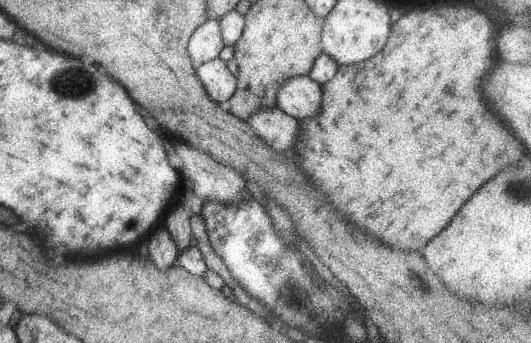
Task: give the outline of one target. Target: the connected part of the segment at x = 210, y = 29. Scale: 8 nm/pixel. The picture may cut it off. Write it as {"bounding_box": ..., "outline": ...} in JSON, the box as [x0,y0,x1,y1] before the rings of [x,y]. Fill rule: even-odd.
{"bounding_box":[187,18,224,68],"outline":[[[214,18],[214,20],[204,22],[192,32],[187,50],[194,67],[197,68],[200,64],[205,64],[219,57],[224,46],[220,22]]]}

